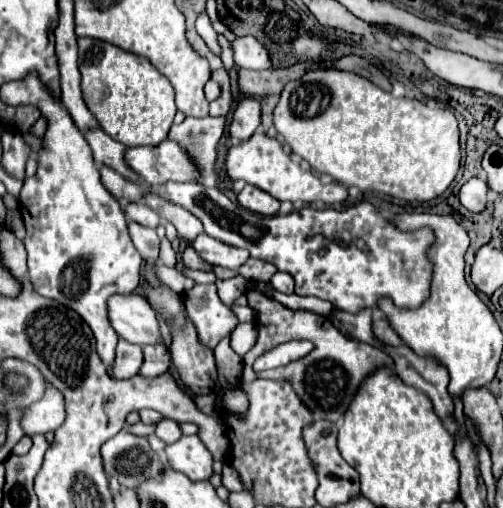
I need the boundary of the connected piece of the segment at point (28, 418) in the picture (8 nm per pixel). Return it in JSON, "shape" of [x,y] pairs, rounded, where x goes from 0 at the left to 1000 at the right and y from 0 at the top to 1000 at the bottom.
{"shape":[[[91,752],[91,772],[83,787],[48,803],[44,811],[44,846],[60,854],[107,850],[127,831],[127,780],[99,752]]]}

